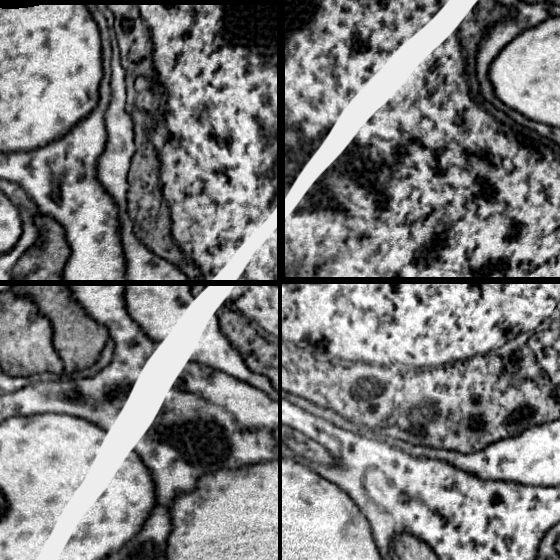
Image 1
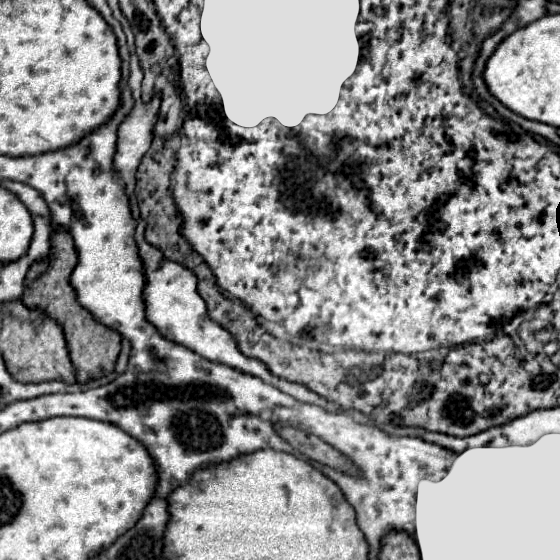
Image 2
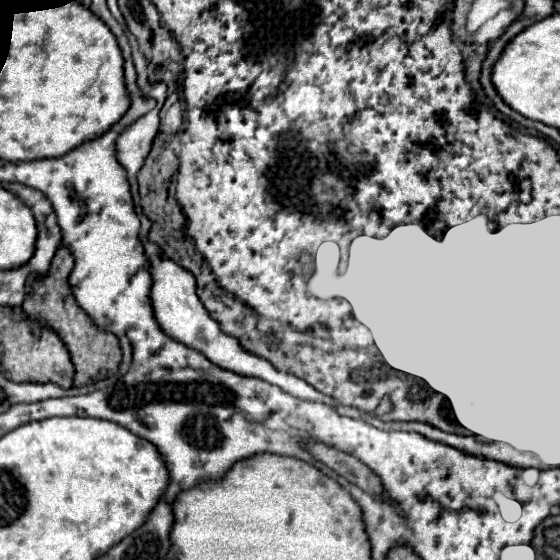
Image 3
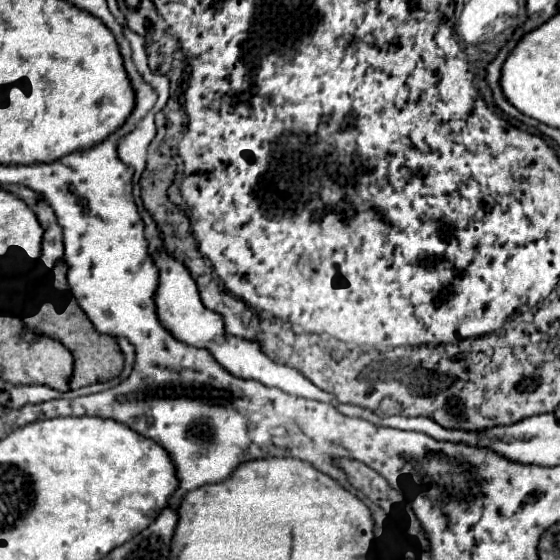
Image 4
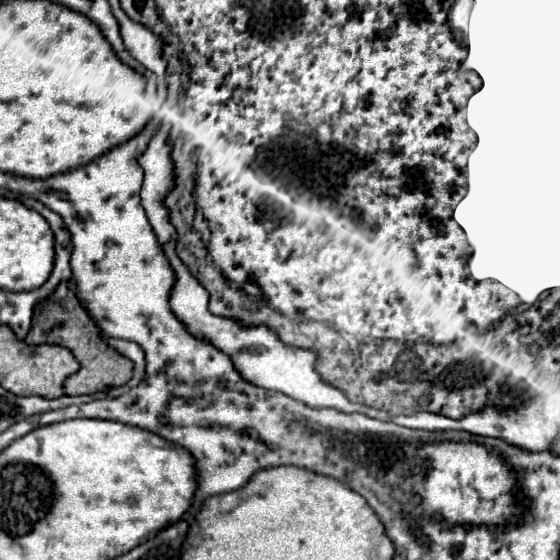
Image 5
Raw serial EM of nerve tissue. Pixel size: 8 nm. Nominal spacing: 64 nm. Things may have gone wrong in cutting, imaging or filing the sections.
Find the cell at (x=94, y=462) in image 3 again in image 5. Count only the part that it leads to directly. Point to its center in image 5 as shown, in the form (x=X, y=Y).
(x=65, y=500)

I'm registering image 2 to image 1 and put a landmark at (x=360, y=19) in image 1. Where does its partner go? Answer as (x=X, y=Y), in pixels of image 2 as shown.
(x=367, y=30)

